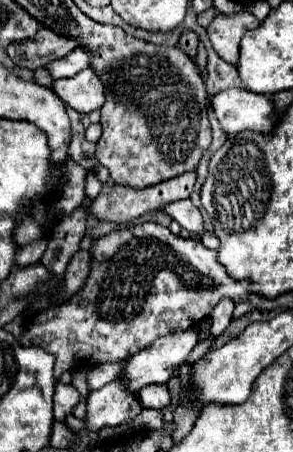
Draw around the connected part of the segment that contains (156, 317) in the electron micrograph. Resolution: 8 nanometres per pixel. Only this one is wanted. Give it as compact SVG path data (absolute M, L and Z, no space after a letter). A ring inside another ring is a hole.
M149 221L113 231L99 237L91 249L93 269L79 291L79 295L87 293L87 297L75 295L59 309L35 315L19 337L23 347L35 345L55 355L55 377L63 371L127 359L161 335L195 327L209 317L223 297L229 297L233 303L249 301L259 309L269 309L265 297L249 291L249 283L229 279L217 259L217 251L207 249L199 239L173 235L169 227Z

